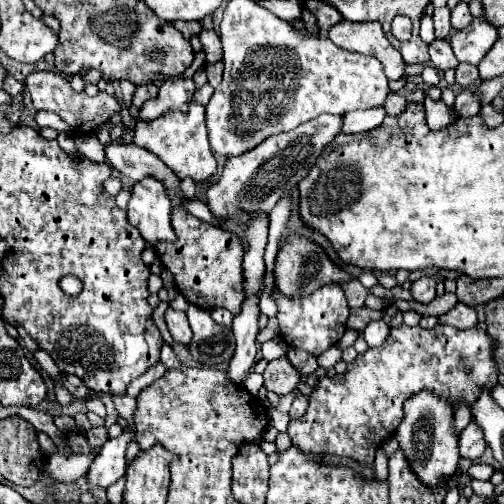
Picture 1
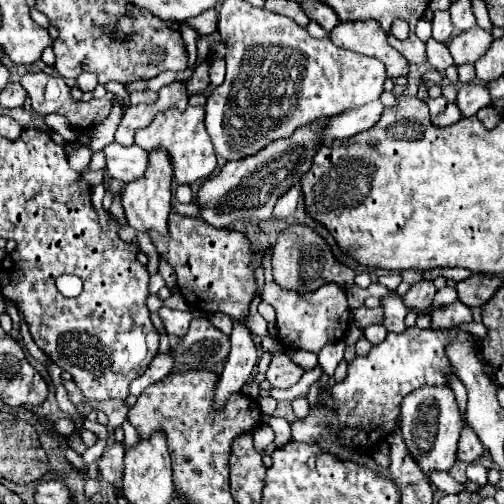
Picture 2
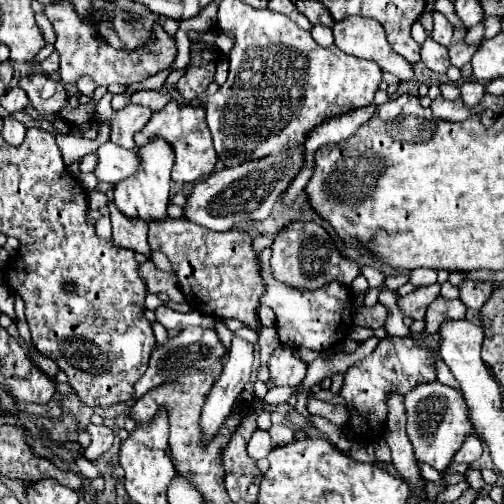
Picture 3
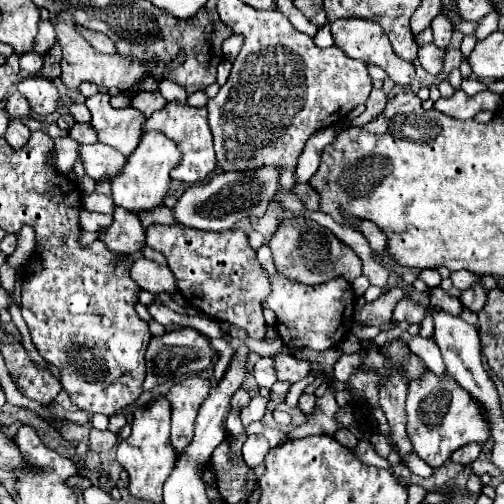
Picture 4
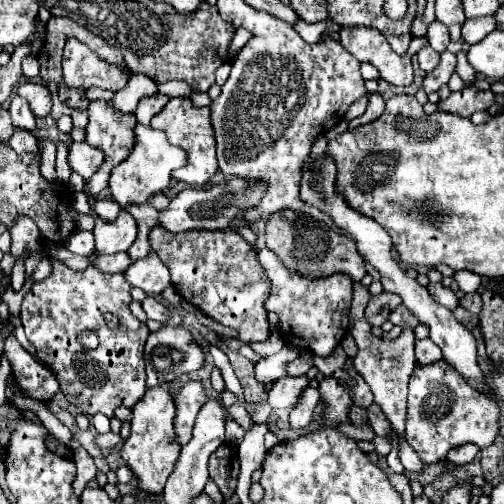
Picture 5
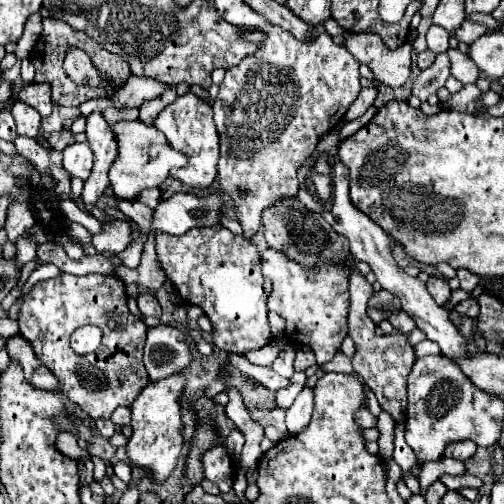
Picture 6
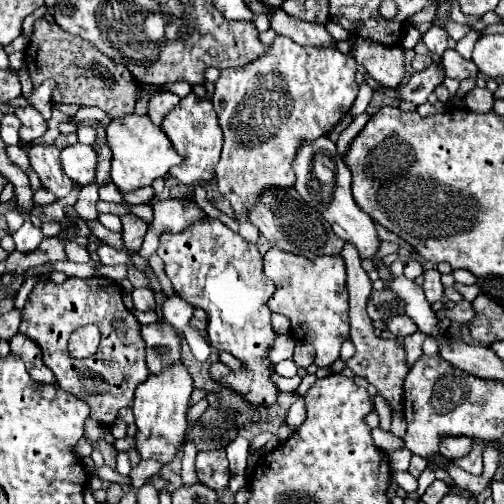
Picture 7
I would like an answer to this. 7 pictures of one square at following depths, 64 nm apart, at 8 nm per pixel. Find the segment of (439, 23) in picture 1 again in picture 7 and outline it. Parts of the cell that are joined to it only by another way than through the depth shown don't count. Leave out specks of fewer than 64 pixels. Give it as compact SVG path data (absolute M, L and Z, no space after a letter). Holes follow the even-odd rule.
M432 26L432 28L422 36L422 40L424 40L424 44L428 46L428 50L434 52L434 54L438 54L438 56L442 56L444 50L448 48L448 34L446 34L446 30L440 28L440 26Z

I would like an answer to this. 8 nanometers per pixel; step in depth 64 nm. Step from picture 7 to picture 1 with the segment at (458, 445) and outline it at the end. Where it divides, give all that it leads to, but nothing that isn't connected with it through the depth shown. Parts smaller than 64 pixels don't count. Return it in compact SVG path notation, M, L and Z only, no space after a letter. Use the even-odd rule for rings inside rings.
M472 420L460 434L460 456L462 458L480 458L484 454L486 442L484 442L484 432L482 428Z

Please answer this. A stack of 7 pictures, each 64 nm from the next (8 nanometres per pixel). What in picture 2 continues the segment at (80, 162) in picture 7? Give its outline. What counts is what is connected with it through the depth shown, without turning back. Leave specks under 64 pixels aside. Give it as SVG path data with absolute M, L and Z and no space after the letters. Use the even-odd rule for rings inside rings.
M112 142L104 148L106 154L106 168L112 178L122 182L138 180L146 168L148 168L148 152L144 152L140 146L122 146L118 142Z

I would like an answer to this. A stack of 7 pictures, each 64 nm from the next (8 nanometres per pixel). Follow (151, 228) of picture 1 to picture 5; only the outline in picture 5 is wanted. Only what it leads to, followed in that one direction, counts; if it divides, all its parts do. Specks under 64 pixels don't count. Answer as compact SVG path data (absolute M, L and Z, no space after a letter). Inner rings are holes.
M136 126L136 146L130 152L130 156L126 160L122 160L118 166L112 168L110 174L110 192L114 202L118 202L120 206L128 206L128 204L146 204L150 200L150 196L164 192L170 184L170 172L174 168L184 166L186 160L186 152L182 148L172 146L164 132L154 130L150 126Z

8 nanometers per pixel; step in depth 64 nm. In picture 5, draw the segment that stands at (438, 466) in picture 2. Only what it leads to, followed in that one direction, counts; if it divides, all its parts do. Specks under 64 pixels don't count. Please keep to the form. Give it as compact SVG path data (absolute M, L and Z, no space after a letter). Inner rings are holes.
M444 360L430 366L416 364L410 376L406 442L416 450L424 464L442 462L448 450L468 442L478 448L490 446L500 430L498 416L496 400L484 398L474 388L468 388L468 384L444 364Z

